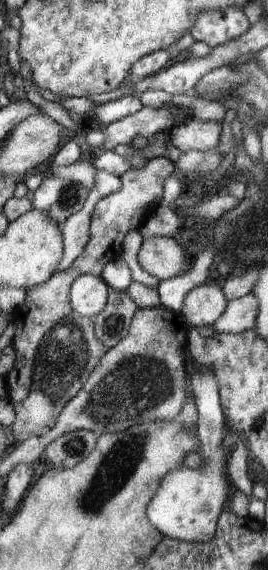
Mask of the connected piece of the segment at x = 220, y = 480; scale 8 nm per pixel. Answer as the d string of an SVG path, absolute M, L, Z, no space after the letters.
M192 357L193 371L190 373L190 388L194 396L194 404L198 410L196 433L200 442L200 455L204 464L200 470L182 467L180 470L168 472L160 480L160 488L146 507L148 520L160 530L164 537L170 537L187 543L206 543L216 534L220 512L224 510L224 502L228 498L226 474L226 446L222 444L222 436L227 431L221 398L218 392L216 376L212 372L198 372Z

